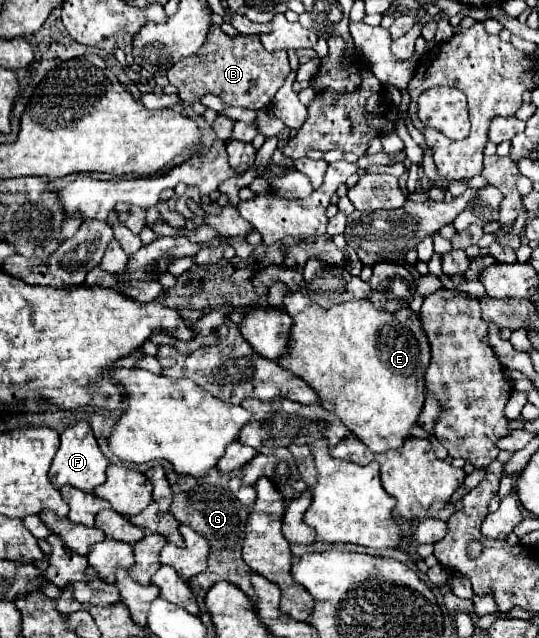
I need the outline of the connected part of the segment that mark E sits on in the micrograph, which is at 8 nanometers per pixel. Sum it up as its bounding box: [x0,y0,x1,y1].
[278,292,430,454]

